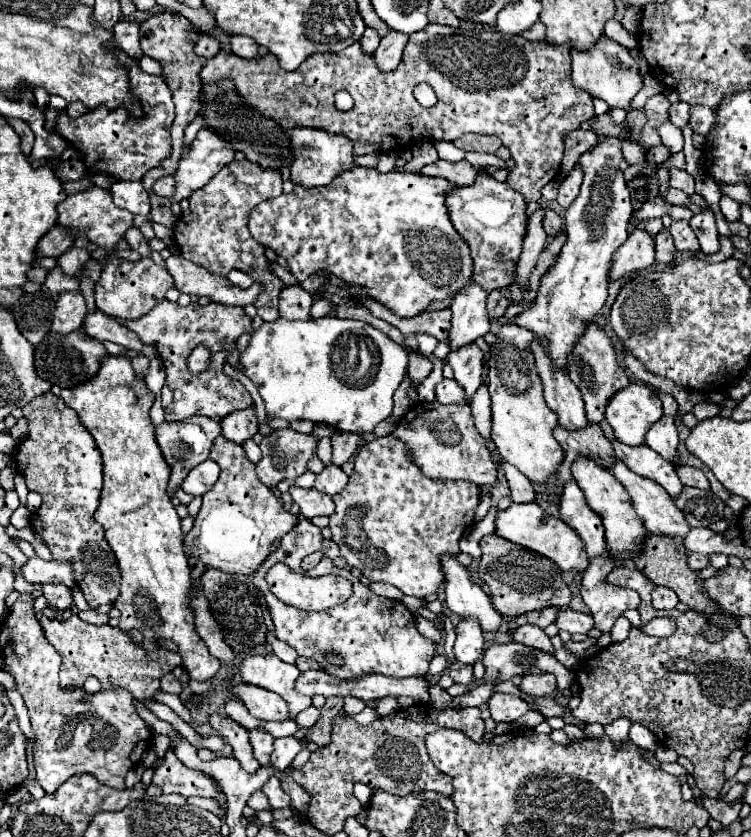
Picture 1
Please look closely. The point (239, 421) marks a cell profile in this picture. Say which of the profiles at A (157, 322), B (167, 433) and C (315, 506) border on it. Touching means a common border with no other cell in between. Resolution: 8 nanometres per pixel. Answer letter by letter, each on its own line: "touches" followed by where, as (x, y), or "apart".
A: touches (236, 410)
B: touches (220, 427)
C: apart

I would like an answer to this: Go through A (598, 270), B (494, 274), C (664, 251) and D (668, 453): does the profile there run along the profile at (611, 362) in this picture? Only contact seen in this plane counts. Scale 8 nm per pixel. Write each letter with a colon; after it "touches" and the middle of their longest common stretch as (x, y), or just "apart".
A: touches (574, 343)
B: apart
C: apart
D: apart

